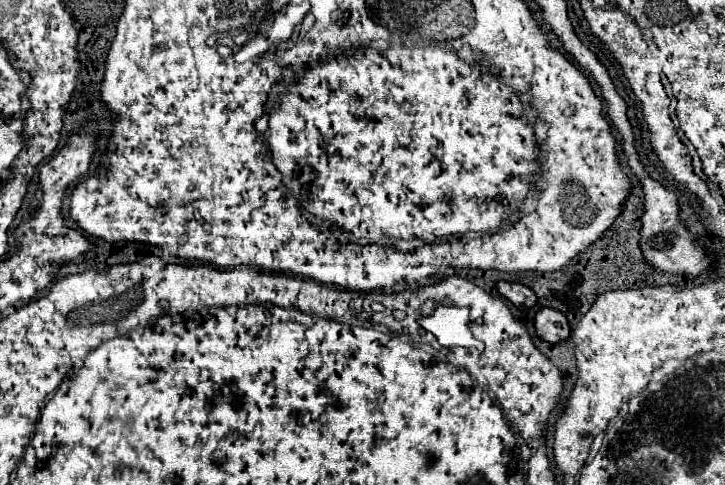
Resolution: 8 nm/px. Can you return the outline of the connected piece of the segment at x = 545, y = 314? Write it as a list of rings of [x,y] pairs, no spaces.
[[[540,307],[538,309],[538,313],[534,317],[534,329],[536,329],[540,339],[550,341],[550,343],[556,343],[556,341],[570,337],[568,319],[552,307]]]

